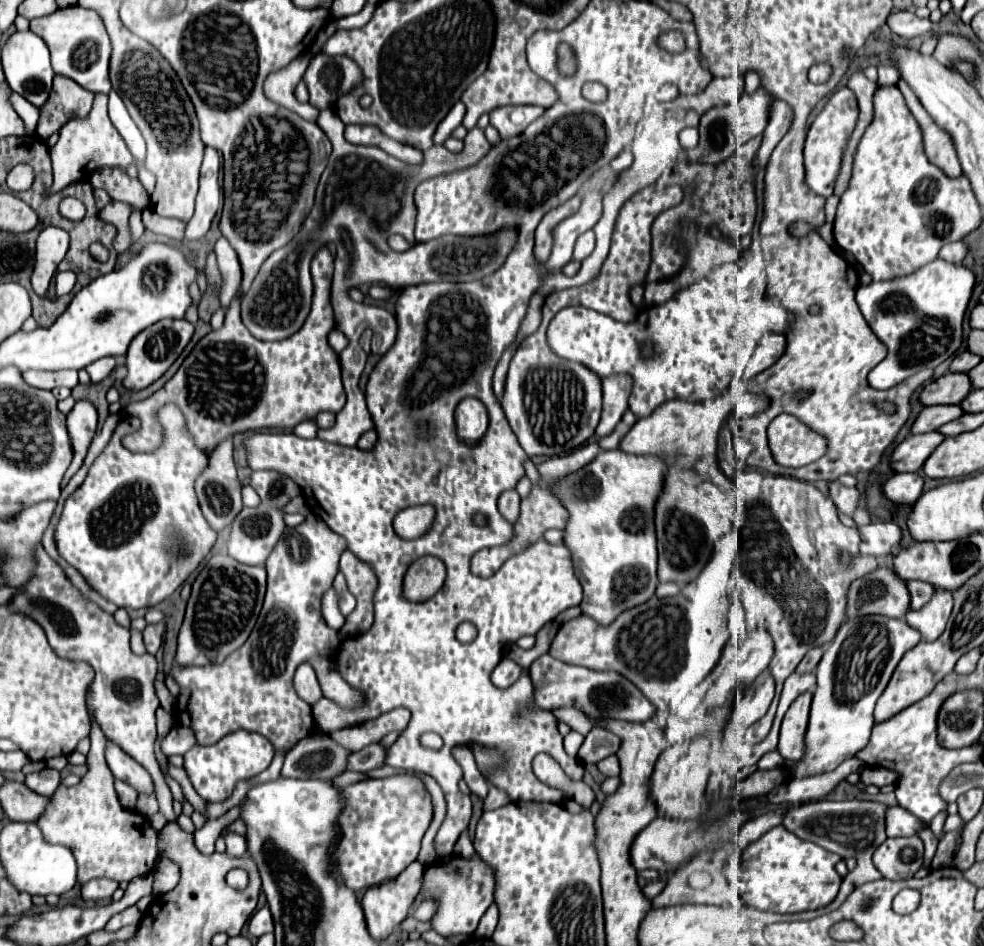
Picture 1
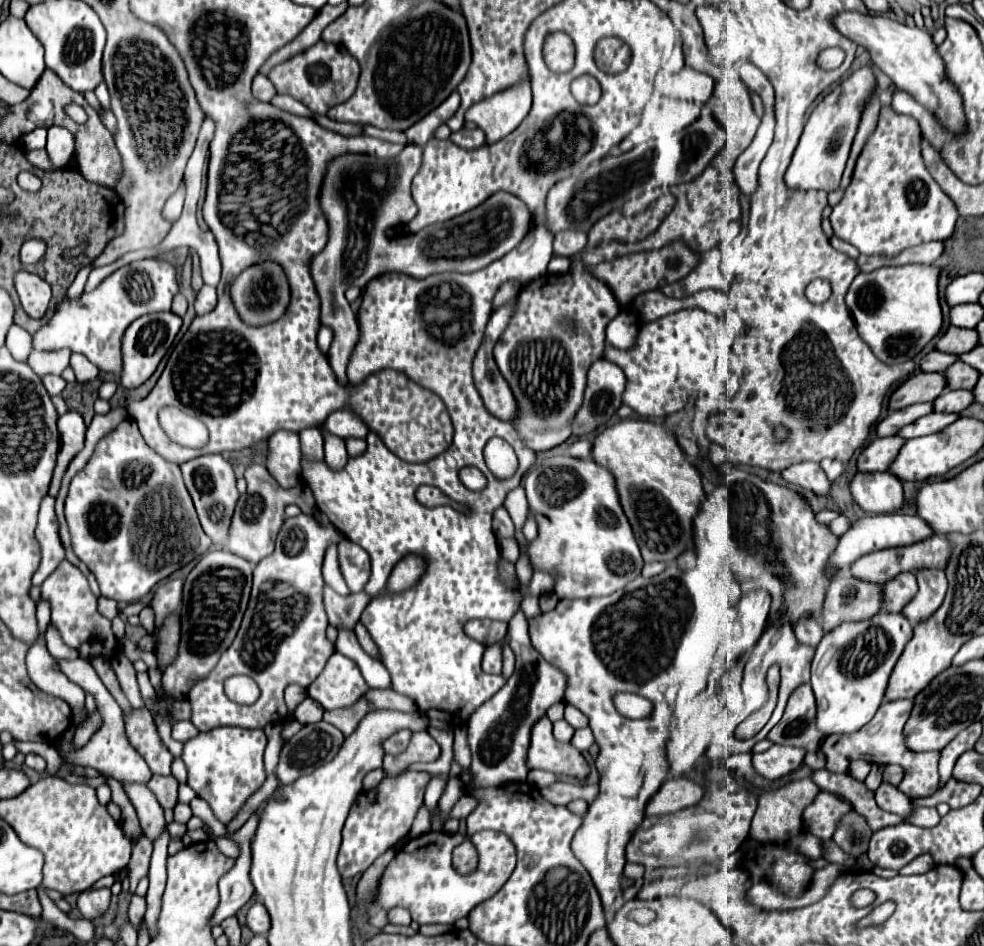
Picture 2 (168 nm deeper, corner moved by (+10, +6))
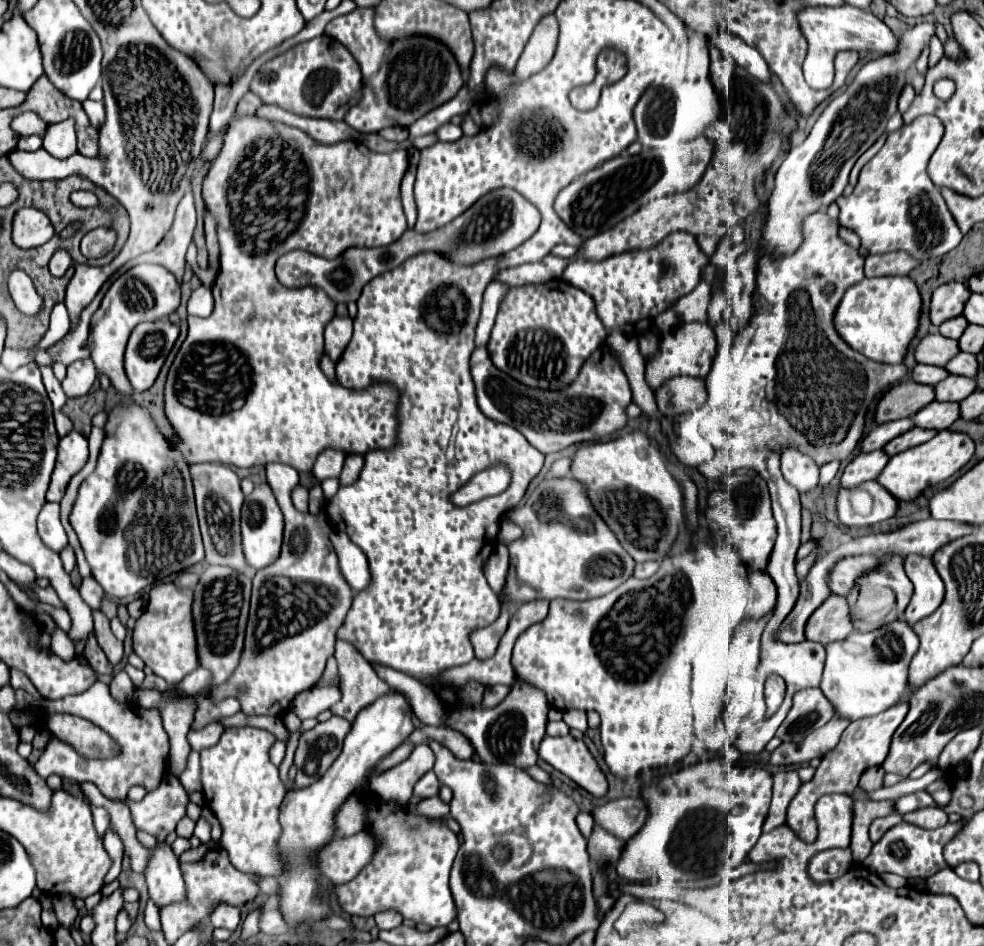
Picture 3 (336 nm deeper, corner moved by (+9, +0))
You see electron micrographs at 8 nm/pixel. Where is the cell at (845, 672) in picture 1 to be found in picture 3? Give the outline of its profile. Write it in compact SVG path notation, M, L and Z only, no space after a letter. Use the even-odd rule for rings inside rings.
M896 620L874 632L854 632L842 642L826 646L822 692L834 704L836 714L848 720L876 716L894 706L908 686L908 666L918 650L918 636L910 624Z

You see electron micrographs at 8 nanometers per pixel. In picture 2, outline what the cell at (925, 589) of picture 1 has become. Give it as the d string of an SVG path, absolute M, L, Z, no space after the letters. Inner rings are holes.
M903 572L883 584L883 608L887 612L901 612L903 606L917 594L917 578L913 572Z

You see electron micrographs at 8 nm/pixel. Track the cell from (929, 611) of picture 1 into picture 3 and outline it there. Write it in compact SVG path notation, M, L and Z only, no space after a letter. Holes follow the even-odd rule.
M910 554L904 558L904 570L914 584L914 596L904 612L904 620L912 626L930 616L944 600L944 582L938 576L930 558Z

